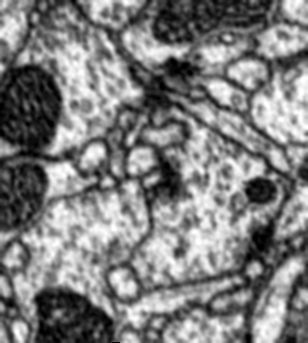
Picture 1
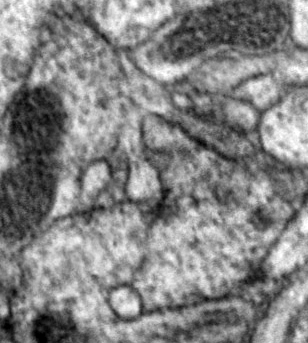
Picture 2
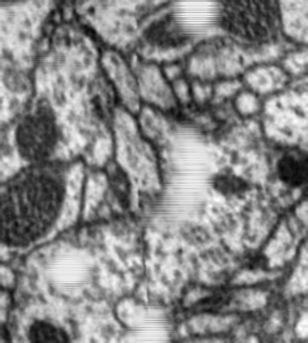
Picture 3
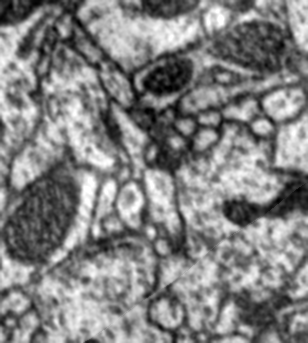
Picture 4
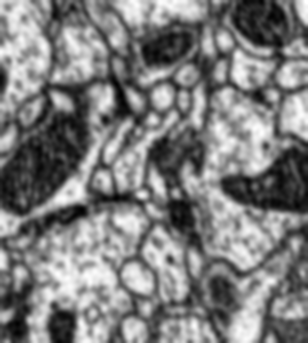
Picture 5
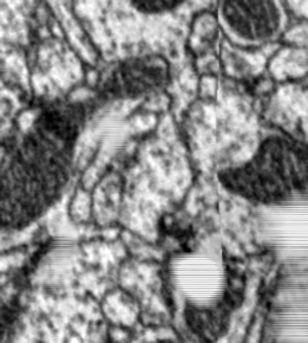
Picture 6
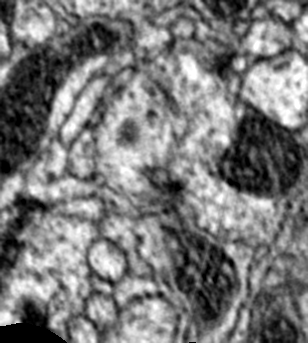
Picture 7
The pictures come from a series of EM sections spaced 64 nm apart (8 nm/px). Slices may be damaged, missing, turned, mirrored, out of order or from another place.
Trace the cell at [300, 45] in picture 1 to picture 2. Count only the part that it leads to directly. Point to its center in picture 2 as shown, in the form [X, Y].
[305, 67]

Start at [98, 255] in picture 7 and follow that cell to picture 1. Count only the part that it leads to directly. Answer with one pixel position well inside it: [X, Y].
[124, 282]

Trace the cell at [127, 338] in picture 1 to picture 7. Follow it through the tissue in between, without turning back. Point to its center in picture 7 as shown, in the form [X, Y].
[102, 309]

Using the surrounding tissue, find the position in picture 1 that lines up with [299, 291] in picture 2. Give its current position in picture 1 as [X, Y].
[300, 260]

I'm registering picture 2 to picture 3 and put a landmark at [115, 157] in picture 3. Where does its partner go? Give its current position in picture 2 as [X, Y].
[116, 145]

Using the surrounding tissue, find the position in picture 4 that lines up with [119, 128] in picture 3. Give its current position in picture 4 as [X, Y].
[133, 144]

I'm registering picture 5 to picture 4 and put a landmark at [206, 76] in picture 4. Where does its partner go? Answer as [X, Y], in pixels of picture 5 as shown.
[214, 43]

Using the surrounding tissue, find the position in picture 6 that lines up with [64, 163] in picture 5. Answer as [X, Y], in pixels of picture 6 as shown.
[48, 192]

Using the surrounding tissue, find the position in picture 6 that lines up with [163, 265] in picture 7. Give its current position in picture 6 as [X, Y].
[172, 312]

